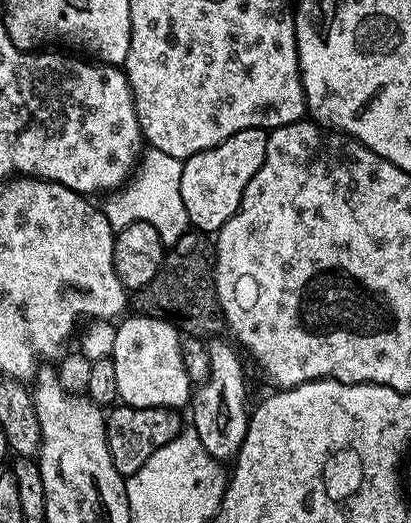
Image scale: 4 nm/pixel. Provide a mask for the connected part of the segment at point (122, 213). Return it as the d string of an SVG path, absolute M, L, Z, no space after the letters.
M155 150L145 151L130 182L111 193L105 199L108 201L102 204L102 211L112 223L113 229L119 230L134 222L150 222L150 226L158 230L165 246L179 245L181 238L190 228L186 202L180 193L183 169L181 160L170 154L162 154Z

